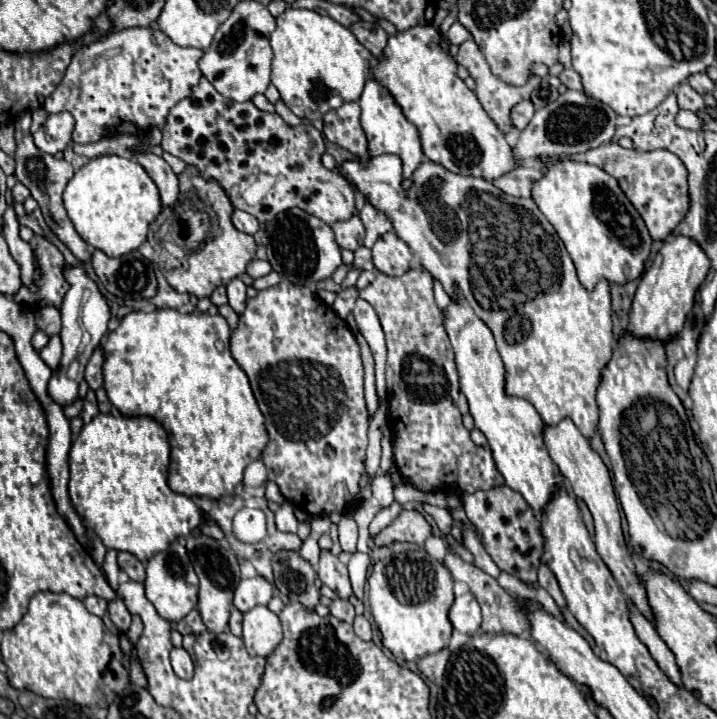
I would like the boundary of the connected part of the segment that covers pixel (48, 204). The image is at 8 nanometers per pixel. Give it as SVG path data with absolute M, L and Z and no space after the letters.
M24 112L18 120L16 120L16 178L30 190L32 198L38 202L42 214L44 214L44 220L48 224L48 228L52 230L52 234L66 244L66 248L80 260L80 262L90 262L92 254L88 252L88 244L80 238L80 234L76 234L74 226L72 226L72 220L68 218L68 212L64 208L64 202L62 202L62 192L68 184L68 180L74 176L74 168L66 162L66 160L58 160L50 154L44 154L40 152L34 142L32 142L32 134L30 134L30 112Z

